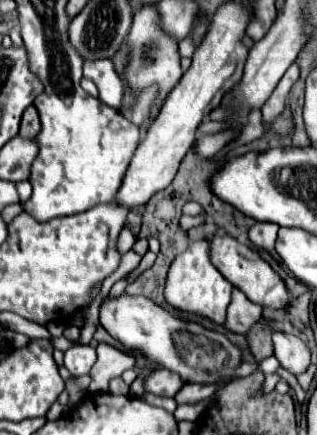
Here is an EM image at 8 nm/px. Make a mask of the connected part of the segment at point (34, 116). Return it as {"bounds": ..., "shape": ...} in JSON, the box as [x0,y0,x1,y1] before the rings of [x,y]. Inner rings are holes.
{"bounds":[19,106,41,140],"shape":[[[29,106],[29,108],[23,112],[23,120],[21,120],[19,136],[33,140],[33,138],[39,134],[39,130],[41,130],[41,124],[39,124],[37,108],[35,108],[35,106]]]}

